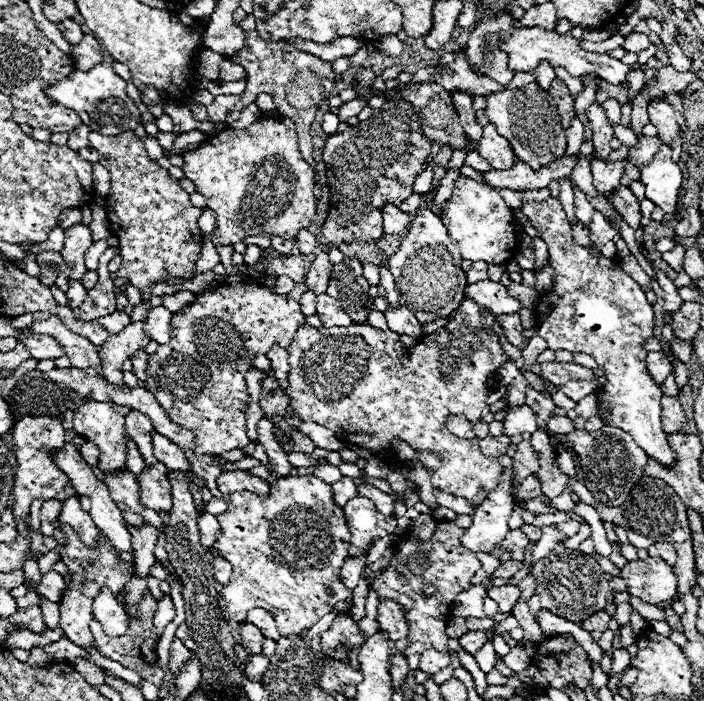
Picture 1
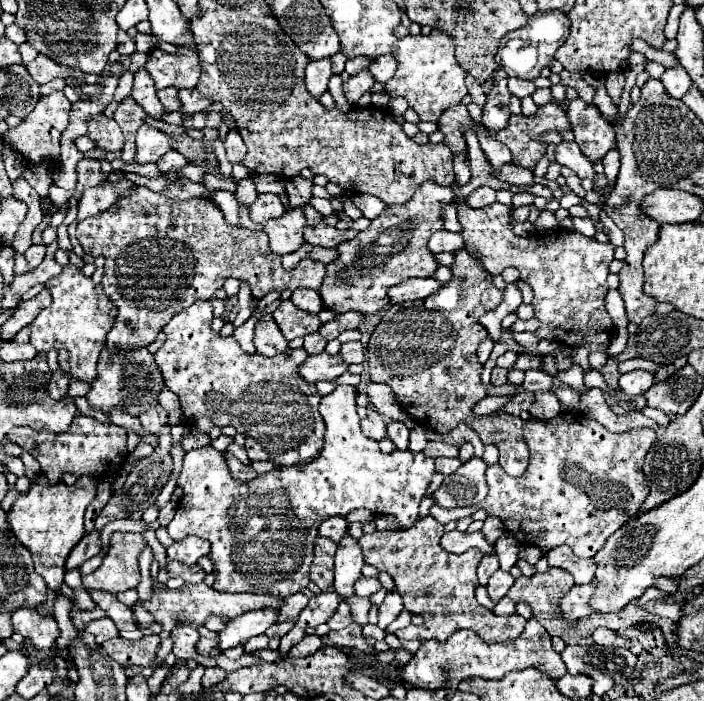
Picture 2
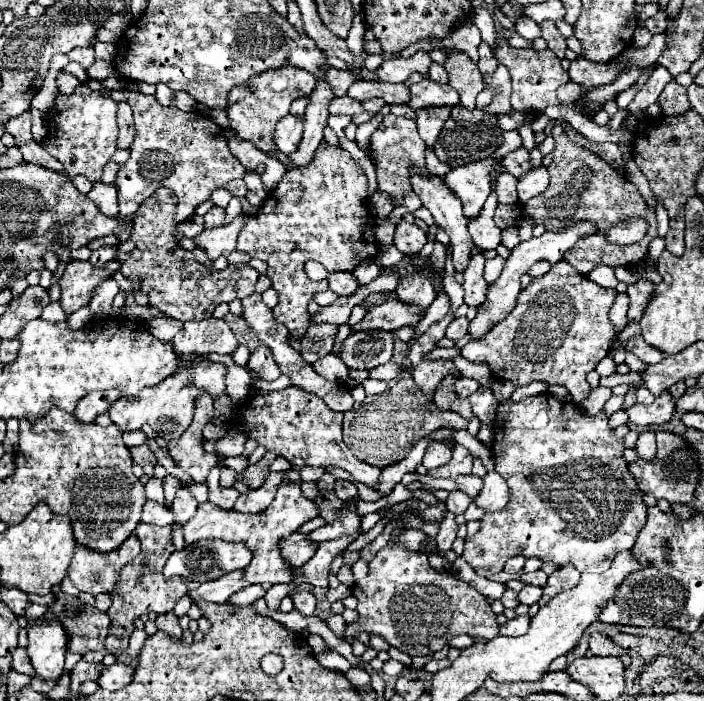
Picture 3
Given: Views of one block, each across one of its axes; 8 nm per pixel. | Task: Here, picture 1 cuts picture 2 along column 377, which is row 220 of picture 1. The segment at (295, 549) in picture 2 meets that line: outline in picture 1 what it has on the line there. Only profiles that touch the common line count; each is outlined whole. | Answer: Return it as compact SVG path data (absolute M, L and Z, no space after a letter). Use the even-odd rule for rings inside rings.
M460 176L456 180L450 200L446 200L442 210L444 210L442 222L448 230L448 236L460 248L464 260L472 262L482 260L486 264L508 264L508 260L514 258L518 250L514 214L496 190L478 184L466 176Z

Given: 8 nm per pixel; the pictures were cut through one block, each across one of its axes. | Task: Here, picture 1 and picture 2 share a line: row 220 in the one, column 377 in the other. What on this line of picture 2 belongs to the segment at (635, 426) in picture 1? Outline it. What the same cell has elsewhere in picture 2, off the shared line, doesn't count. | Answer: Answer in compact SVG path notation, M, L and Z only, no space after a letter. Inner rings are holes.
M426 516L422 520L416 522L416 526L408 528L408 530L398 530L398 532L372 532L372 534L364 534L358 544L362 548L362 556L366 564L376 566L378 570L388 572L394 578L396 590L402 596L404 602L404 610L410 614L420 614L424 620L420 626L406 626L404 630L396 630L396 636L400 640L436 640L436 642L446 642L450 634L458 632L458 630L474 630L484 642L488 644L496 644L496 642L506 642L512 638L518 638L526 626L526 618L518 616L518 614L510 614L510 616L498 616L486 608L482 608L476 602L476 586L478 586L478 578L476 578L476 568L482 560L482 552L480 550L468 550L464 554L450 554L446 550L442 550L440 546L440 538L444 534L444 526L440 522L436 522L432 516Z

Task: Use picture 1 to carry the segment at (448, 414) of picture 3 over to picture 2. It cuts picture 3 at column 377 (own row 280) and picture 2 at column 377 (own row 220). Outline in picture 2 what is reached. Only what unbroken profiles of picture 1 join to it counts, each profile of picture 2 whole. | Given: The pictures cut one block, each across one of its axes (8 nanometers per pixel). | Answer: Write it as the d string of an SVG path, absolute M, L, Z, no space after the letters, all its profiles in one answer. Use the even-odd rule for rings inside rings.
M368 410L368 416L360 422L362 432L372 440L384 440L386 438L386 422L376 410Z

